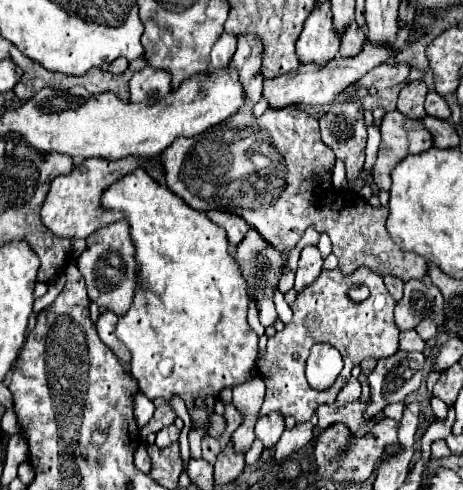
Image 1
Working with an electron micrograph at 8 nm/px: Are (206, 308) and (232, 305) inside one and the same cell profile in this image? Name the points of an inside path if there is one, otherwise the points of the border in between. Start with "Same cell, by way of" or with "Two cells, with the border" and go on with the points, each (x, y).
Same cell, by way of (219, 306)

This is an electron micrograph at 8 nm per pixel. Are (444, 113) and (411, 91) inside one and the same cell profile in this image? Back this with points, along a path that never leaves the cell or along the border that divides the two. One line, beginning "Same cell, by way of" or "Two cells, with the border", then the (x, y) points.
Two cells, with the border (427, 115), (426, 109), (424, 108), (424, 102), (426, 94), (429, 92)

